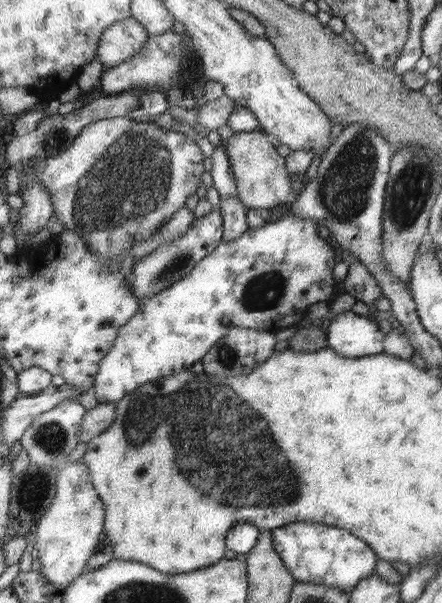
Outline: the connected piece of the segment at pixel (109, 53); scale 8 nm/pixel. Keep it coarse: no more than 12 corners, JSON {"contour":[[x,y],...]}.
{"contour":[[135,17],[103,34],[95,59],[111,69],[149,38]]}

